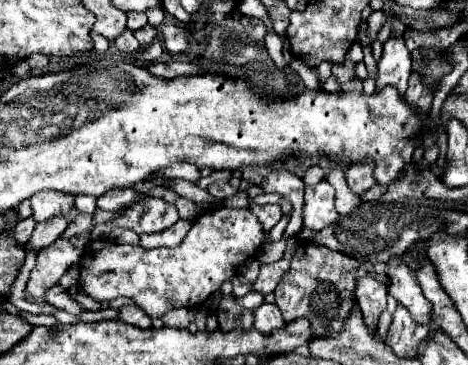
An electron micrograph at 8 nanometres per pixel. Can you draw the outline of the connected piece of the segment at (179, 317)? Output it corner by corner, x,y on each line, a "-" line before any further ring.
171,309
171,311
167,311
161,319
163,319
163,323
165,323
167,327
185,329
185,327
189,327
189,323
195,319
195,313
193,313
193,309

